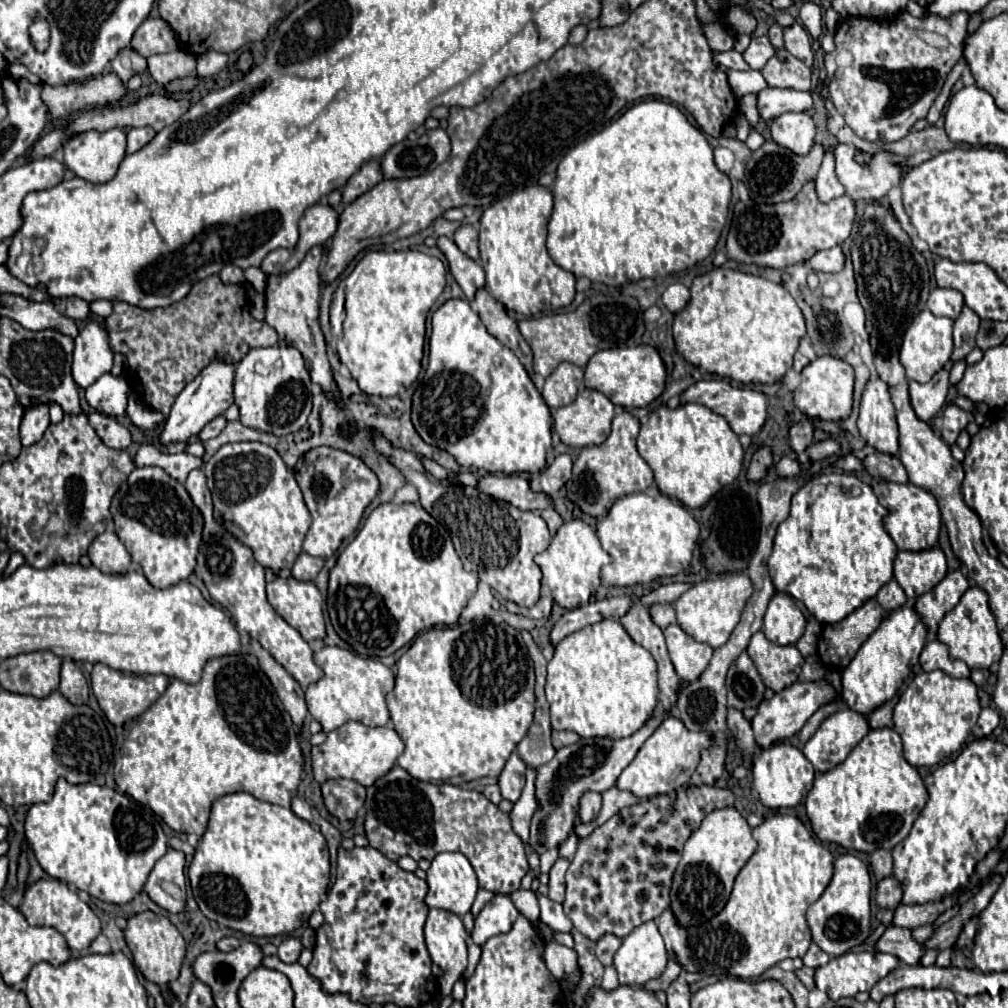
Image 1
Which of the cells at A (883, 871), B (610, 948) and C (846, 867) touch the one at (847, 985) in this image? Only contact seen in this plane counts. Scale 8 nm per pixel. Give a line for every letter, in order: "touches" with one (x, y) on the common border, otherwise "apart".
A: apart
B: apart
C: touches (841, 954)

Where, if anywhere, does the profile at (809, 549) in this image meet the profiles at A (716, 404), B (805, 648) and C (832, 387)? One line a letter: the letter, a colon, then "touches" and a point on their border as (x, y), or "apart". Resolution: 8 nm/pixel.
A: apart
B: touches (815, 619)
C: apart

